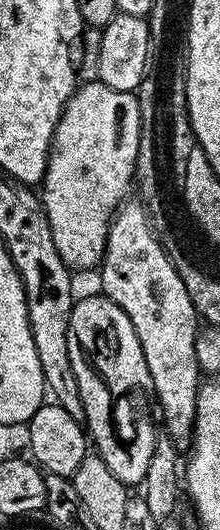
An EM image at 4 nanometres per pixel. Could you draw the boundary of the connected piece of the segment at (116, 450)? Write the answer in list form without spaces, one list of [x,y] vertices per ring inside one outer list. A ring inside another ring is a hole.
[[[104,294],[76,301],[67,326],[67,354],[71,354],[71,370],[75,370],[80,404],[85,411],[84,427],[91,437],[92,447],[93,444],[97,447],[94,448],[96,455],[107,462],[111,474],[115,474],[119,482],[127,486],[140,485],[155,451],[158,429],[153,429],[147,417],[139,417],[129,444],[124,444],[113,429],[113,407],[117,399],[127,395],[136,384],[150,383],[143,346],[139,346],[131,318],[127,318],[127,314],[123,314],[123,310],[119,310],[119,306]]]

